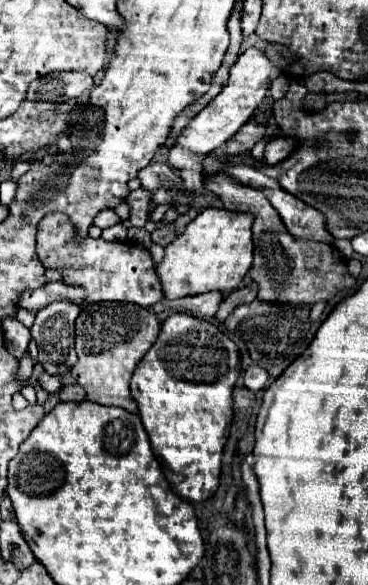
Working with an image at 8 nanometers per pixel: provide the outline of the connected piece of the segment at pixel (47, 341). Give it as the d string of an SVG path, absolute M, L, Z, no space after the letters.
M56 301L44 307L32 325L32 337L38 343L38 361L44 365L46 373L50 375L64 375L72 365L76 363L76 351L74 351L74 321L80 315L80 305L68 303L68 301Z

